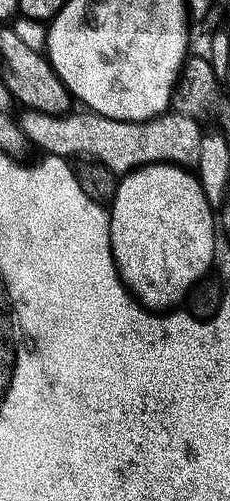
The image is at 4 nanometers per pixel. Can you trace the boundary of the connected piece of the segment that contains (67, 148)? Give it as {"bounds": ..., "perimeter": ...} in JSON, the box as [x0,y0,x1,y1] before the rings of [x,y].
{"bounds":[18,110,202,176],"perimeter":[[[28,110],[24,115],[19,115],[18,125],[23,132],[25,139],[29,143],[32,142],[40,149],[45,150],[45,155],[54,158],[67,158],[69,160],[87,160],[89,162],[97,162],[106,168],[110,168],[110,172],[114,172],[118,176],[132,174],[136,170],[141,170],[147,166],[182,166],[185,168],[196,168],[199,164],[199,148],[202,135],[202,127],[196,118],[191,118],[185,114],[177,114],[169,112],[161,114],[159,118],[151,118],[148,122],[123,122],[122,120],[110,120],[101,114],[93,114],[91,112],[73,112],[71,114],[43,114],[37,110]]]}

